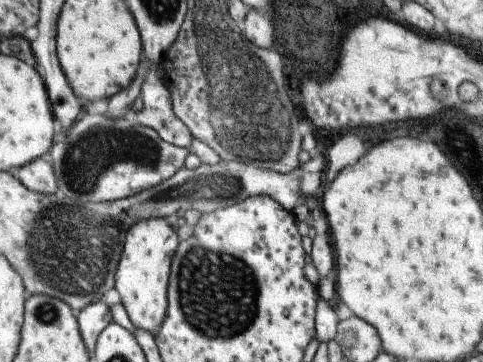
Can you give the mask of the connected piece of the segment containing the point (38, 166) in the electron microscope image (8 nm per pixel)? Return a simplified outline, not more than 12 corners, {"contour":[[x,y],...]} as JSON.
{"contour":[[21,166],[18,178],[34,192],[60,194],[54,166]]}

